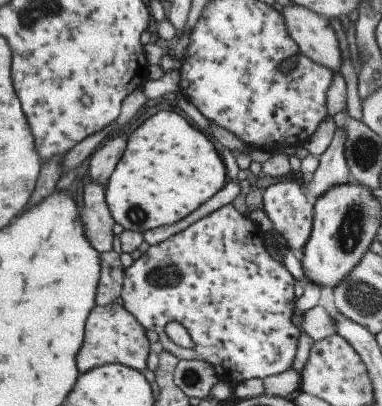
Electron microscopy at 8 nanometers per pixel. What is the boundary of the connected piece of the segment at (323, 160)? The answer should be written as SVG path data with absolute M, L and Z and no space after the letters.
M335 128L330 144L327 145L325 152L316 157L318 160L317 168L309 176L308 184L303 186L307 196L314 200L327 192L333 186L350 182L347 178L347 165L343 154L345 144L345 132L341 128Z

